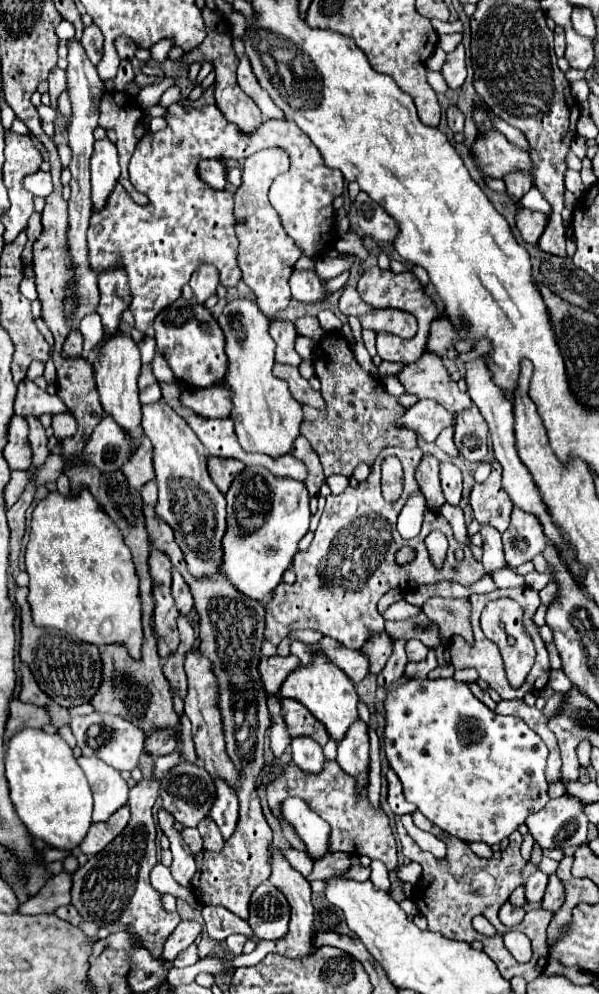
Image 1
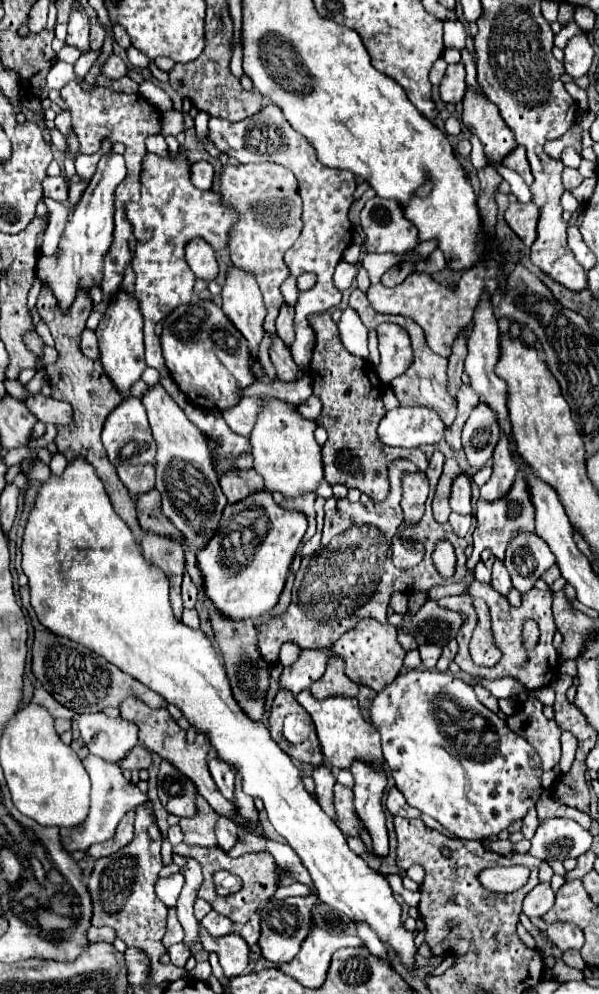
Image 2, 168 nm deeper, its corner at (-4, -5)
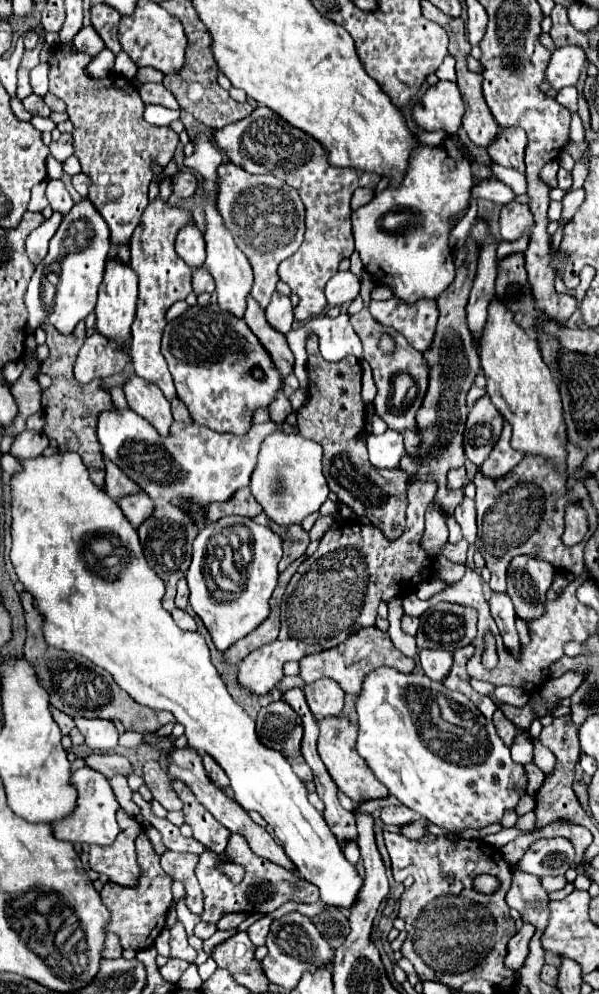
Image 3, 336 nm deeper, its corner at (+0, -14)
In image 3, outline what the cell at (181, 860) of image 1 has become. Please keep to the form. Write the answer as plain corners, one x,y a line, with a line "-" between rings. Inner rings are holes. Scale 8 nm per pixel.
175,923
171,927
171,959
183,959
183,961
189,961
193,963
195,957
197,957
197,951
187,943
187,933
185,933
185,927
181,923

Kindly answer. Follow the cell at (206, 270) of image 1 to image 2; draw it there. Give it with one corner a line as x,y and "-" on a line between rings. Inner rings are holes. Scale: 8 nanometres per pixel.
195,238
193,242
189,242
187,252
185,252
185,260
187,260
189,268
193,270
193,274
197,276
197,280
211,282
211,280
215,280
217,274
219,274
219,264
217,264
215,252
213,252
213,248
211,248
205,240
201,240
201,238

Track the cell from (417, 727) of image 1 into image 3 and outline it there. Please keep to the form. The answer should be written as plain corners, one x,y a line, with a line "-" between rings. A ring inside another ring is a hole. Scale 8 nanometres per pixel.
379,667
375,671
371,671
369,675
365,675
363,679
363,689
357,697
357,715
359,715
359,737
357,737
357,751
359,755
365,759
365,763
371,767
371,771
375,773
375,777
389,789
391,795
395,795
405,807
421,813
421,817
429,819
431,823
445,827
449,831
461,831
467,827
473,829
483,829
489,823
499,823
503,813
507,809
513,809
517,805
517,801
521,799
521,795
525,793
525,783
527,783
527,773
523,769
523,765
515,763
509,755
509,749
503,745
503,741
497,737
495,733
495,725
493,721
485,719
481,715
481,711
477,711
477,707
461,693
457,691
449,691
445,685
431,681
427,675
419,675
419,673
399,673
393,667

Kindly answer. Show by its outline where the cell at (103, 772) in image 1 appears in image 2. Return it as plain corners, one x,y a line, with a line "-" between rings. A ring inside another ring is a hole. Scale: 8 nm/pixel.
89,754
85,760
83,760
83,766
85,770
89,772
91,776
91,812
85,820
83,826
79,828
71,828
71,830
65,830
65,834
61,834
61,844
63,848
73,854
73,852
85,852
91,844
97,844
97,842
105,842
109,838
113,838
115,834
115,828
117,824
121,822
121,818
137,808
139,804
147,802
147,794
141,792
133,782
129,782
117,764
109,764
105,762
103,758
95,758
93,754

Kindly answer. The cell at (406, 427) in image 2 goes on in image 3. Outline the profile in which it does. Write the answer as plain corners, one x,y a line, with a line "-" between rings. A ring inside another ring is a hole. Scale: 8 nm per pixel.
387,429
383,435
369,435
367,449
369,461
379,469
395,469
405,453
403,437
393,429

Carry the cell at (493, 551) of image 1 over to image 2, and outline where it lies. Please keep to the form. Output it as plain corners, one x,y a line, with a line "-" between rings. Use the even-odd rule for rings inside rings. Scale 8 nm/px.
495,560
495,564
493,564
491,572
493,572
491,586
493,586
493,588
499,592
499,594
507,596
507,592
509,592
509,588
511,588
511,578
509,578
509,574
507,574
505,564
503,564
501,560

